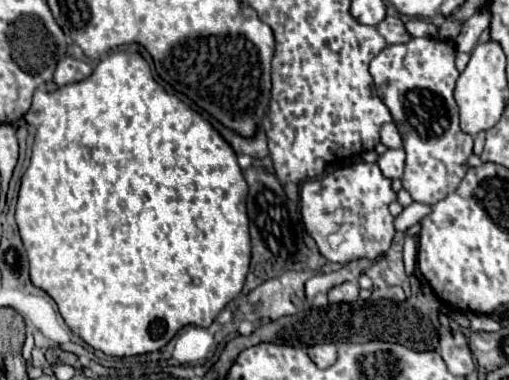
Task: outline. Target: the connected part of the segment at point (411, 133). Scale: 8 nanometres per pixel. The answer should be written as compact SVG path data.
M422 37L386 47L370 63L378 97L388 105L404 141L406 169L402 185L418 203L434 205L452 195L466 175L466 161L474 147L474 137L464 133L458 123L454 87L460 73L454 57L456 49L452 43Z

